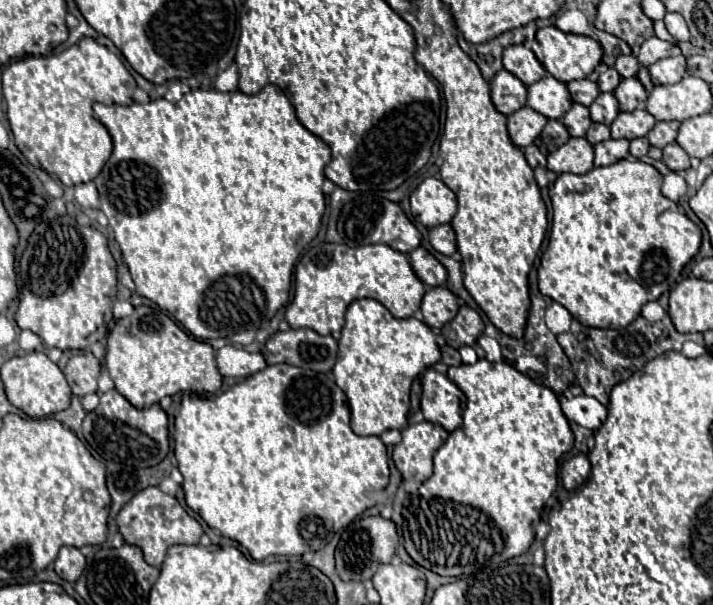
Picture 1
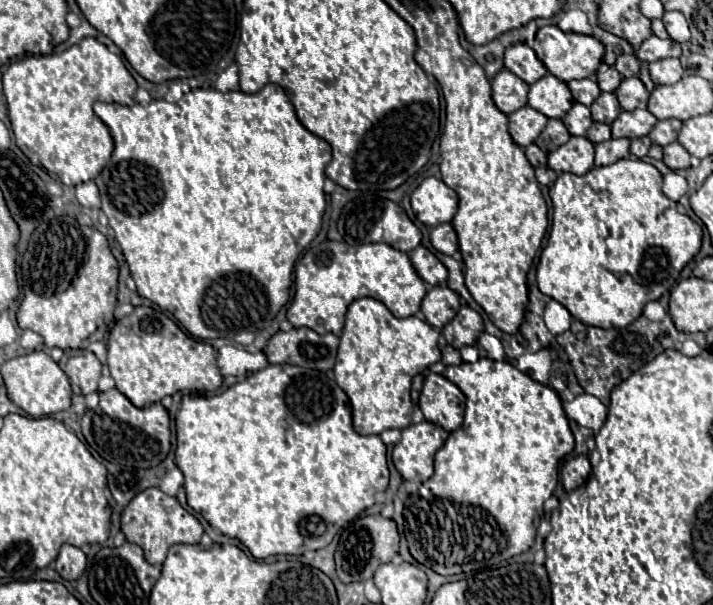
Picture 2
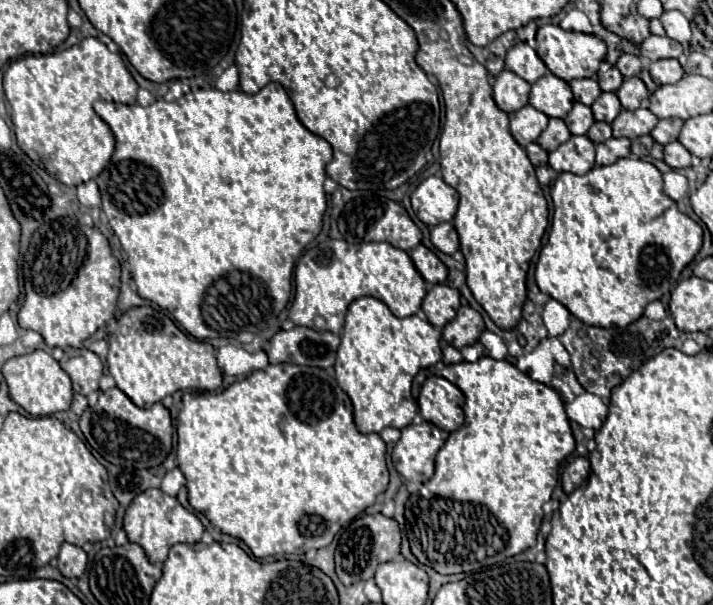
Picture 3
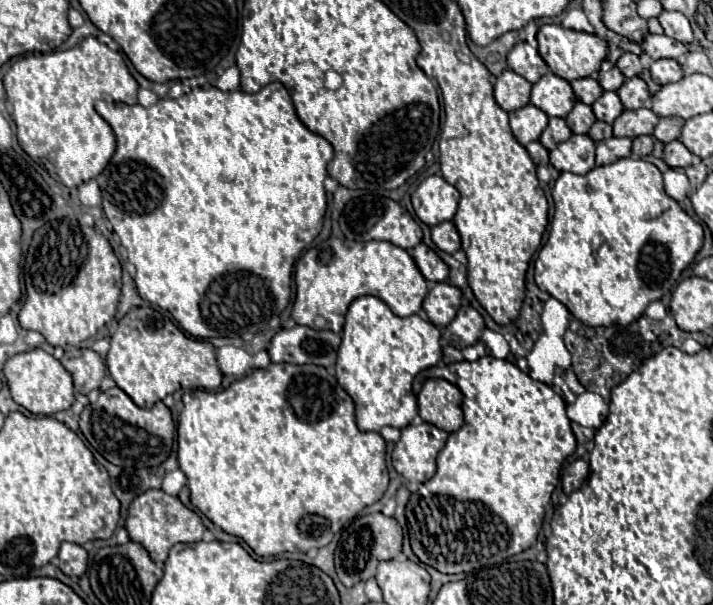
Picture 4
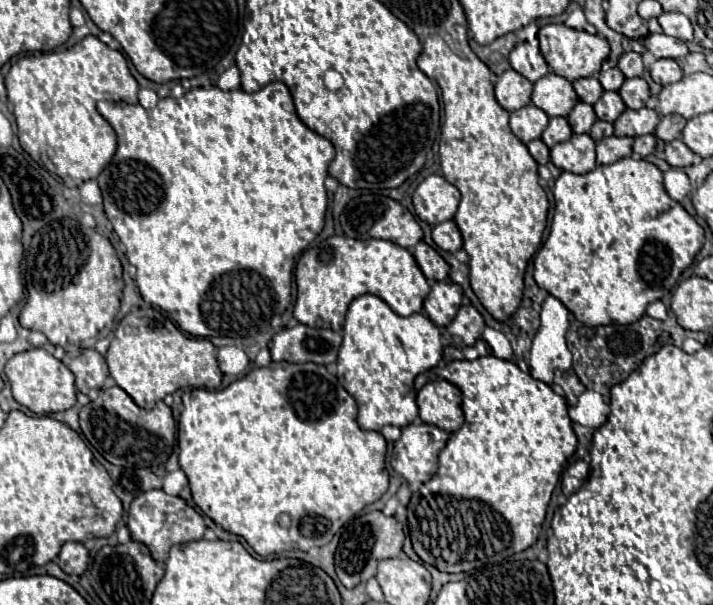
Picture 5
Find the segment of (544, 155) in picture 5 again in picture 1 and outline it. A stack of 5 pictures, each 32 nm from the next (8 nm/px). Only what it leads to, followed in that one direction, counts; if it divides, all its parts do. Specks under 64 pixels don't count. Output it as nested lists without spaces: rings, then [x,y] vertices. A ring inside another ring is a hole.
[[[530,144],[528,148],[524,148],[524,154],[526,154],[526,160],[528,160],[528,164],[530,164],[532,168],[536,168],[536,166],[546,166],[546,156],[538,150],[538,146]]]

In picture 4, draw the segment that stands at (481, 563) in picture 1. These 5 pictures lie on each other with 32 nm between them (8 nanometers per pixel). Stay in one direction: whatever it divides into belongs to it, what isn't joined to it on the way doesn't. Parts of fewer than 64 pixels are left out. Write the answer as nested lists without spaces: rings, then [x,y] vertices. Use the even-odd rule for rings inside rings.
[[[484,356],[484,358],[478,358],[476,362],[466,362],[466,360],[452,362],[446,368],[450,372],[450,382],[454,386],[458,386],[464,394],[464,402],[462,402],[464,426],[448,436],[446,446],[438,454],[436,474],[426,484],[422,484],[422,488],[418,492],[420,494],[418,504],[412,506],[410,514],[408,514],[408,536],[410,536],[412,550],[420,558],[420,562],[424,562],[424,564],[428,564],[428,566],[432,566],[432,568],[436,568],[438,572],[444,572],[444,574],[458,574],[458,572],[472,572],[472,570],[478,570],[482,566],[494,566],[494,564],[498,564],[498,562],[502,562],[502,560],[530,548],[532,544],[536,544],[538,532],[542,528],[546,504],[550,502],[552,490],[558,484],[564,460],[576,450],[576,438],[574,438],[570,420],[566,416],[566,402],[562,400],[562,396],[558,396],[548,384],[532,380],[516,364],[512,364],[508,360],[498,360],[498,358],[492,358],[492,356]]]

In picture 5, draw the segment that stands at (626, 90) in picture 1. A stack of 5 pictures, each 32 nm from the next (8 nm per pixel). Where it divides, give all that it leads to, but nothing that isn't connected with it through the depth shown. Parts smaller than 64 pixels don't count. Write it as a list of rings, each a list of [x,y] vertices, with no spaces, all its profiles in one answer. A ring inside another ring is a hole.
[[[630,78],[630,80],[626,80],[622,84],[622,90],[618,90],[618,94],[622,96],[622,100],[624,100],[624,104],[628,108],[638,110],[638,108],[642,108],[648,102],[650,88],[648,88],[644,78]]]

